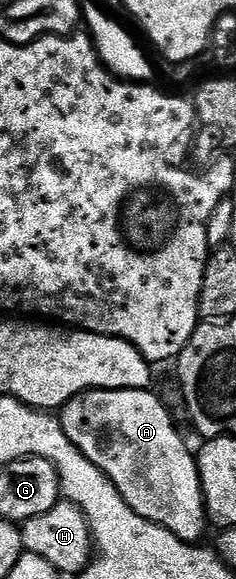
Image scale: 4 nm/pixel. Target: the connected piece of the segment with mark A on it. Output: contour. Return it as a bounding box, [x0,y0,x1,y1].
[60,388,208,545]

